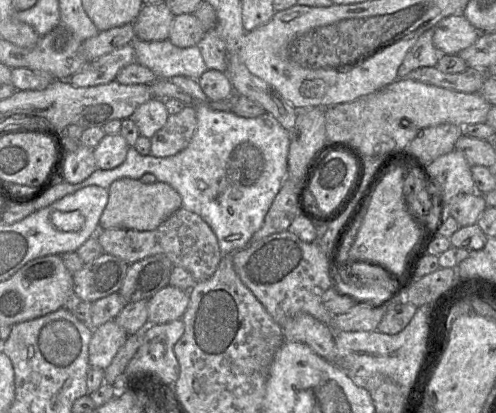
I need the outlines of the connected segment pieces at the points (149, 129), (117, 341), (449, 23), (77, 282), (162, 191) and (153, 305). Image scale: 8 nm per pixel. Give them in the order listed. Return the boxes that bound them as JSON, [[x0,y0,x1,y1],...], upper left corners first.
[[130,97,168,139],[89,320,128,369],[433,15,480,55],[73,252,129,302],[99,178,182,230],[148,284,189,324]]

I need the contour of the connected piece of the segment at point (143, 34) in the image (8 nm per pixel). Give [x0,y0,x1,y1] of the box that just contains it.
[132,2,174,41]

